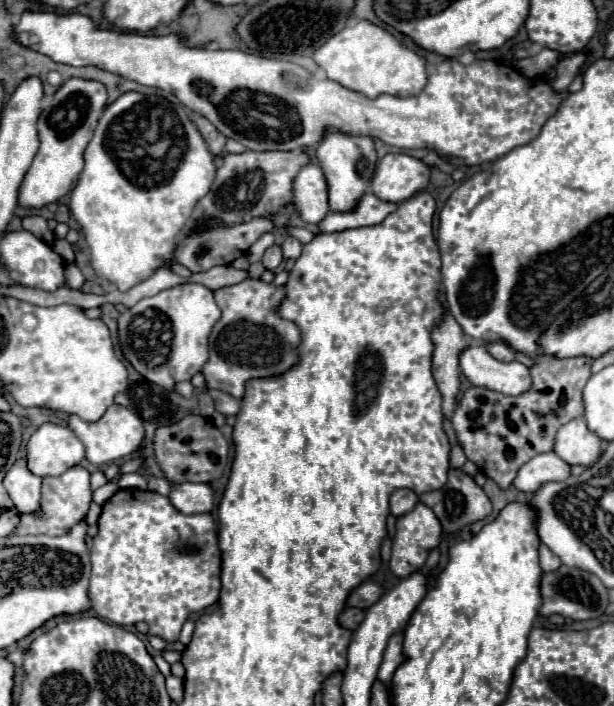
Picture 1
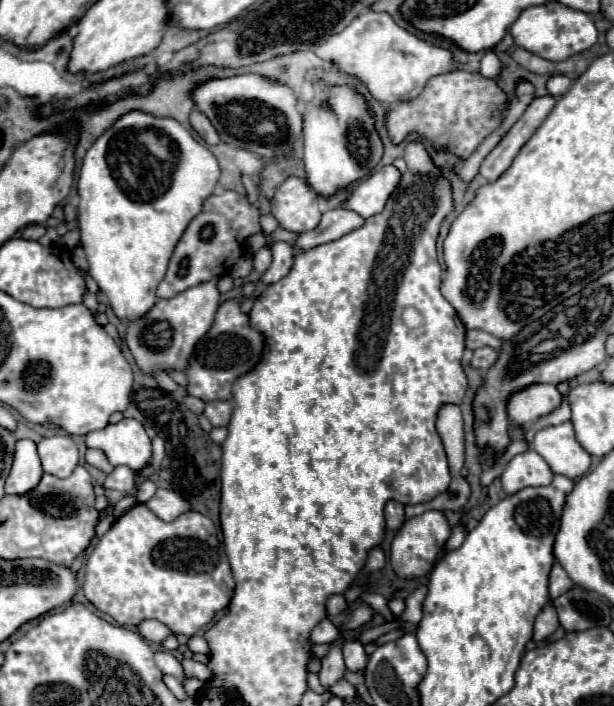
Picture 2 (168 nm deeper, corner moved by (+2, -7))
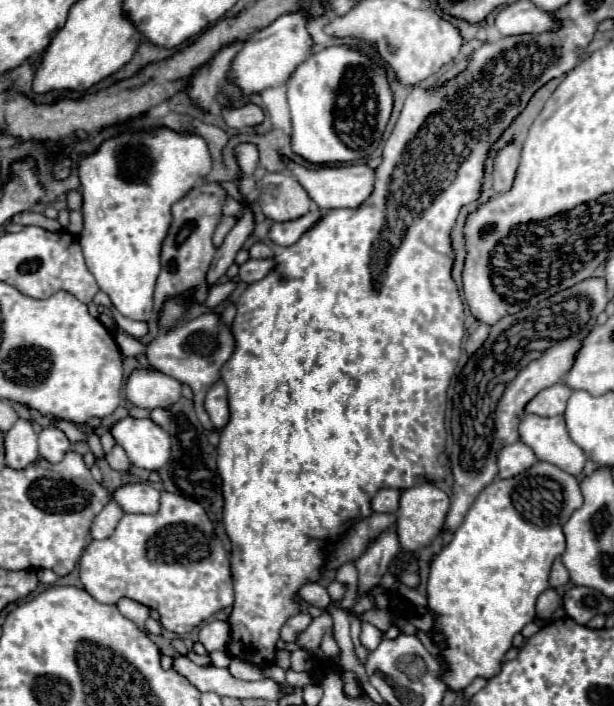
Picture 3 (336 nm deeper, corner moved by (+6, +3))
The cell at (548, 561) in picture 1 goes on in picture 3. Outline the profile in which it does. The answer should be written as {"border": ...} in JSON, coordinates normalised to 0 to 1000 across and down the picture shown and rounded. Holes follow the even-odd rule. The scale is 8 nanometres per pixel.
{"border":[[[906,790],[906,796],[899,799],[899,810],[896,810],[896,830],[912,833],[919,827],[925,827],[925,810],[922,810],[919,799]]]}

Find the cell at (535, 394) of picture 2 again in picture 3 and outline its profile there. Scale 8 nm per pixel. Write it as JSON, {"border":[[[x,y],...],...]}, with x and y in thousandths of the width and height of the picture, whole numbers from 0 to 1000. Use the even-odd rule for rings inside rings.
{"border":[[[902,544],[876,555],[857,575],[853,584],[876,586],[876,589],[909,589],[919,586],[922,569],[928,564],[928,550],[922,544]]]}

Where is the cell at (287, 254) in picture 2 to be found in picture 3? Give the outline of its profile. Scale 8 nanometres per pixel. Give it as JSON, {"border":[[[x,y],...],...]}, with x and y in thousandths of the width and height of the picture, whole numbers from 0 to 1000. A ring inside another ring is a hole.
{"border":[[[407,365],[401,374],[391,377],[388,391],[397,399],[417,399],[417,397],[427,397],[443,380],[446,380],[446,365],[423,365],[423,368]]]}

